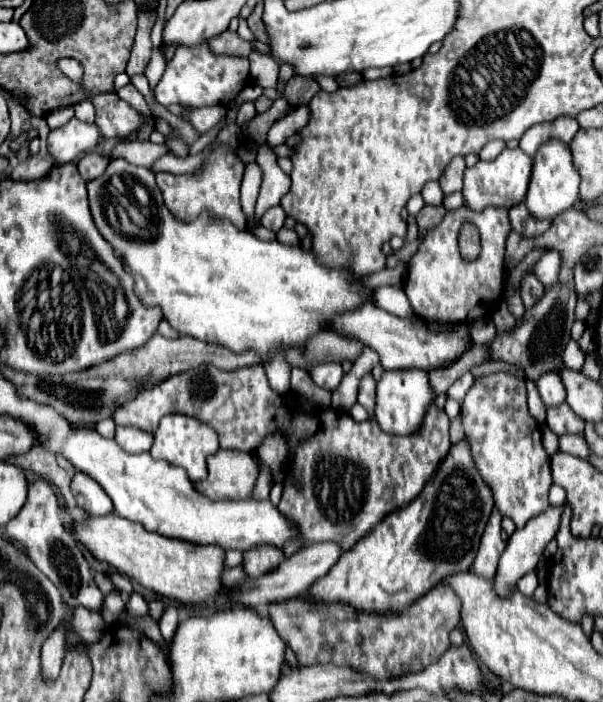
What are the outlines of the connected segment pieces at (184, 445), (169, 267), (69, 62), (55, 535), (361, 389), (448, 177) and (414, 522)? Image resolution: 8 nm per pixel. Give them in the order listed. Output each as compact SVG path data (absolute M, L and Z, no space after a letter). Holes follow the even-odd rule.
M168 414L160 420L160 426L154 434L154 444L152 444L152 458L156 460L166 460L174 466L182 466L188 472L188 478L192 478L192 482L204 480L208 474L206 468L206 458L210 454L214 454L218 450L218 434L204 422L192 418L192 416L184 416L184 414Z
M122 158L112 160L100 178L88 182L88 202L96 228L100 230L104 240L112 244L116 256L124 262L124 270L128 270L128 274L134 278L134 290L140 302L144 302L144 306L160 306L164 318L170 322L174 330L178 330L180 336L192 336L210 344L220 344L234 352L244 352L252 348L262 356L268 356L270 362L264 368L272 390L276 390L278 394L290 392L290 364L284 360L280 348L290 348L290 346L302 348L310 336L324 332L326 322L336 312L346 312L350 308L356 308L370 298L366 292L360 290L356 278L348 270L344 268L328 270L320 266L312 250L302 250L300 246L284 246L278 240L262 242L252 232L238 230L228 220L218 220L206 210L192 222L182 222L174 218L172 212L162 202L162 194L156 186L154 172L150 168L134 166ZM114 174L130 174L136 180L140 180L140 184L150 192L158 208L156 236L130 238L112 230L100 206L100 190Z
M64 58L58 62L58 68L68 76L68 78L74 78L74 80L80 80L82 78L82 66L72 60L72 58Z
M34 480L34 482L28 484L26 504L18 512L18 516L12 518L6 524L4 530L6 530L6 534L10 538L22 542L28 548L28 556L32 558L32 562L36 564L36 568L40 572L44 572L54 582L54 586L62 592L62 600L68 606L72 606L72 608L86 606L89 610L97 611L102 608L104 594L96 586L94 574L92 574L92 570L90 570L84 554L80 552L80 548L76 546L74 538L64 528L64 524L62 524L62 520L58 516L56 494L54 494L54 490L52 490L52 486L48 482Z
M364 374L360 384L358 384L358 404L362 404L370 416L374 410L374 396L376 396L376 380L372 378L372 374Z
M454 158L446 166L444 174L440 176L440 188L442 188L442 192L446 196L452 194L452 192L460 192L462 190L462 174L464 174L464 168L466 168L464 158Z
M464 438L450 448L424 490L344 552L344 558L310 588L310 594L314 600L344 602L362 612L406 610L442 578L470 570L492 506L492 490L480 478Z

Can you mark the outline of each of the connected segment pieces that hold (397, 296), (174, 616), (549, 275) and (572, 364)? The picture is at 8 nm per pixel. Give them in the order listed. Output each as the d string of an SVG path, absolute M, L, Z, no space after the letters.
M380 286L380 288L374 290L372 298L374 298L372 304L380 310L386 310L386 312L390 312L394 316L400 316L400 318L414 318L412 306L410 306L402 288Z
M166 606L164 616L160 618L160 632L168 644L172 642L176 628L178 628L178 610L174 606Z
M548 250L532 268L536 272L536 278L548 288L556 284L558 280L558 270L560 270L560 254L556 250Z
M570 340L568 346L564 348L562 362L564 362L566 368L572 368L572 370L580 370L582 368L582 364L584 364L584 352L578 348L578 344L574 340Z

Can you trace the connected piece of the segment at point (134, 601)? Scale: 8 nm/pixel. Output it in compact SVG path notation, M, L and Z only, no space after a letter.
M134 592L134 594L130 596L130 602L128 602L128 606L126 606L126 612L128 612L130 618L142 618L142 616L148 614L148 604L146 604L146 600L144 600L140 594Z

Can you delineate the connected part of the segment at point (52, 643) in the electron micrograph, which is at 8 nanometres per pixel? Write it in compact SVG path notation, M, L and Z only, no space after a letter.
M56 630L42 646L42 674L44 678L58 678L64 656L64 634Z

